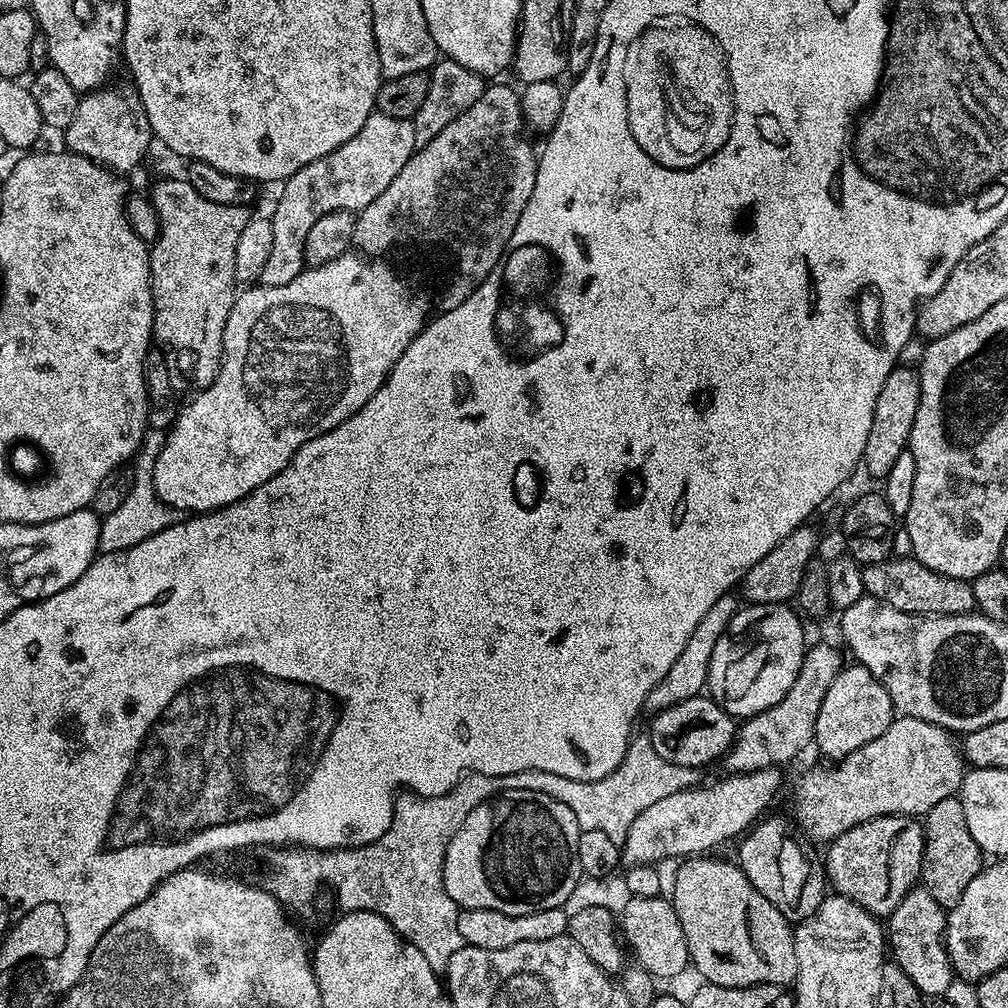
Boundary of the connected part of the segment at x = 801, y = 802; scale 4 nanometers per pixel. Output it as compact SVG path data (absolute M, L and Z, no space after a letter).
M897 715L892 725L882 734L878 734L874 742L866 742L866 746L854 750L854 754L850 754L835 766L816 768L801 778L800 785L792 796L792 808L796 811L794 820L799 831L809 841L831 842L838 838L838 834L862 822L873 820L875 816L927 816L931 808L942 802L942 798L956 796L960 783L964 781L966 761L961 745L952 740L955 740L953 733L947 728L939 728L922 718Z

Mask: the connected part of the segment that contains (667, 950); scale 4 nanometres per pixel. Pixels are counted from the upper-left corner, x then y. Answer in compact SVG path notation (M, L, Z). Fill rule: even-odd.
M663 895L654 898L628 896L625 901L624 909L618 912L618 928L623 943L630 949L631 955L632 952L636 955L635 963L660 982L682 975L684 967L687 969L690 964L688 947L682 934L682 922L678 922L678 914L674 914L671 899Z

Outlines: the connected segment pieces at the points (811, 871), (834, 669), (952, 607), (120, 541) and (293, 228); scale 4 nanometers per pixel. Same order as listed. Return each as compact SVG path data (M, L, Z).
M765 815L743 833L738 863L762 898L770 898L788 921L799 922L810 918L824 901L826 873L817 861L812 861L809 841L798 835L797 825L789 817L788 821L784 816L772 815Z
M829 642L807 649L802 666L798 670L798 678L794 678L794 686L786 690L782 702L747 717L739 725L728 755L722 761L723 767L728 767L727 771L735 774L763 768L780 768L790 763L807 744L811 745L815 741L822 698L826 698L826 690L830 682L834 682L841 667L840 652Z
M885 558L868 562L862 568L864 591L894 610L915 616L966 616L977 611L971 583L946 578L918 562L915 558Z
M149 428L144 432L143 442L137 452L132 467L132 486L122 502L108 516L104 516L100 523L99 546L102 554L114 553L118 550L128 549L153 537L154 534L169 528L170 525L179 523L180 514L176 509L168 507L156 497L153 488L153 472L156 457L165 445L167 431L160 428Z
M373 111L370 118L350 138L350 142L342 142L338 150L302 166L293 176L283 181L280 197L276 200L276 209L270 212L274 226L274 250L270 250L270 258L262 269L259 283L263 286L286 286L286 282L294 282L298 274L304 271L304 243L306 234L314 227L314 222L324 214L331 212L359 212L361 208L370 206L390 182L394 182L398 170L406 166L406 162L417 149L414 142L414 126L411 120L390 118L386 114Z

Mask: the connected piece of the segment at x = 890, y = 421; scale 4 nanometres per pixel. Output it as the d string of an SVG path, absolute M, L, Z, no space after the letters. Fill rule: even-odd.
M897 366L882 382L882 394L878 394L878 402L874 402L874 422L870 422L870 435L866 438L866 450L862 461L863 471L868 471L876 479L883 481L894 467L898 454L905 452L910 438L910 430L914 426L914 414L918 414L920 401L920 374L915 367Z

